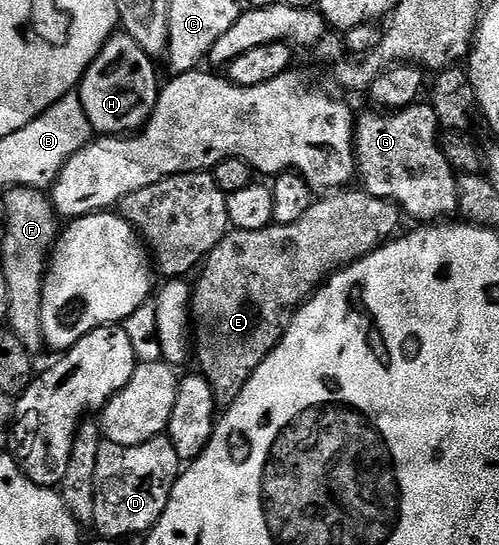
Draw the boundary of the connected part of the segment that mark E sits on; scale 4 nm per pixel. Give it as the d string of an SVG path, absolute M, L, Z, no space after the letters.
M348 186L313 199L310 210L306 210L298 222L274 222L262 230L229 231L204 261L192 290L194 360L200 363L199 375L210 382L217 405L236 403L254 370L258 370L258 366L262 366L265 358L279 346L297 310L328 277L376 252L401 231L399 206L391 200L371 196L366 190L355 192L354 189Z

